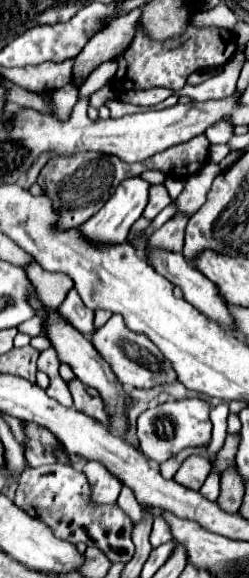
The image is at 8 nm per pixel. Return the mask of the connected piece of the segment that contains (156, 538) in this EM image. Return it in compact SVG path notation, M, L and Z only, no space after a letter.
M159 517L153 521L153 531L151 531L151 545L157 547L157 545L163 545L171 539L171 531L169 531L169 525L165 525L165 521Z

